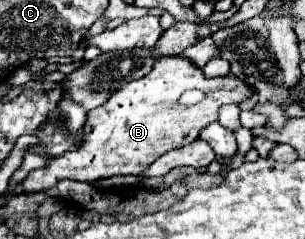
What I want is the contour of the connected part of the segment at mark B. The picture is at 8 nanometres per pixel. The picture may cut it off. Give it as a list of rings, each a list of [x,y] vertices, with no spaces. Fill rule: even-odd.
[[[160,57],[154,63],[154,67],[152,67],[152,71],[148,75],[144,75],[142,79],[132,81],[132,83],[124,85],[122,89],[114,91],[112,97],[104,105],[100,105],[100,107],[90,111],[90,131],[86,131],[84,143],[82,143],[82,147],[78,151],[64,153],[60,157],[48,157],[46,151],[42,151],[42,145],[28,147],[26,151],[34,151],[34,153],[42,155],[46,159],[46,165],[36,169],[36,171],[32,171],[18,185],[22,187],[24,193],[30,193],[30,191],[46,191],[50,187],[56,187],[56,183],[60,183],[62,179],[96,183],[100,179],[114,177],[114,175],[140,175],[152,161],[156,161],[166,151],[178,149],[178,147],[184,147],[184,145],[196,141],[200,129],[218,119],[220,105],[226,105],[226,103],[238,105],[248,95],[250,95],[250,89],[246,87],[246,83],[236,79],[236,77],[206,79],[204,73],[194,63],[190,63],[188,59],[182,59],[182,57]],[[186,91],[202,91],[204,97],[198,103],[184,103],[182,95]]]

